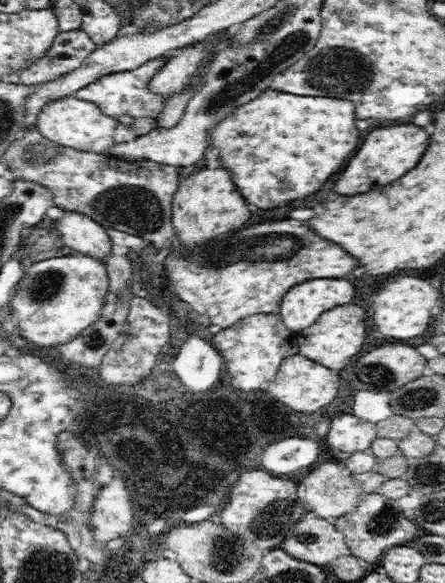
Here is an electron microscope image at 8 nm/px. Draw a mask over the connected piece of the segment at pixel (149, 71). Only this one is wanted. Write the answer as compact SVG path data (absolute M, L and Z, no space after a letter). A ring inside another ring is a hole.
M161 55L161 57L149 59L135 69L103 75L93 83L79 88L74 95L77 99L92 101L108 117L118 118L121 115L129 115L134 119L151 117L156 120L163 111L167 97L160 93L153 93L150 89L150 81L168 59L169 57Z

